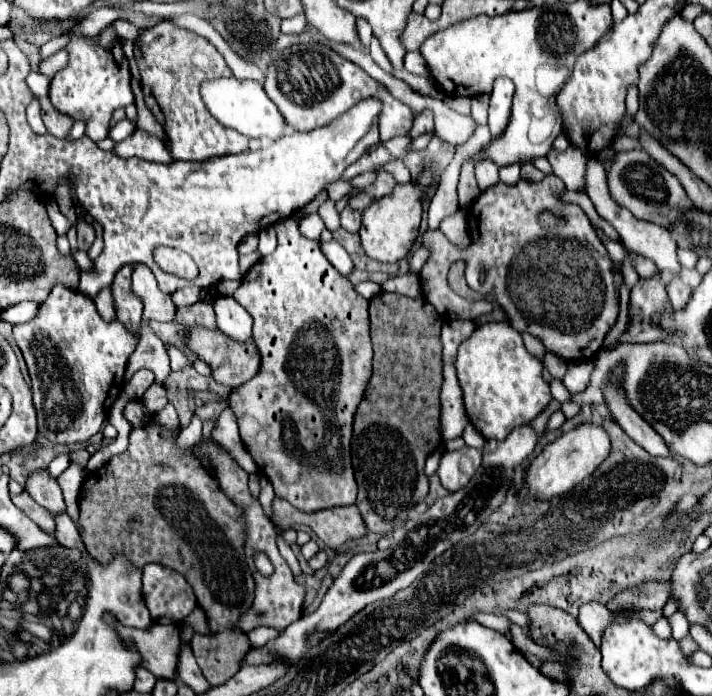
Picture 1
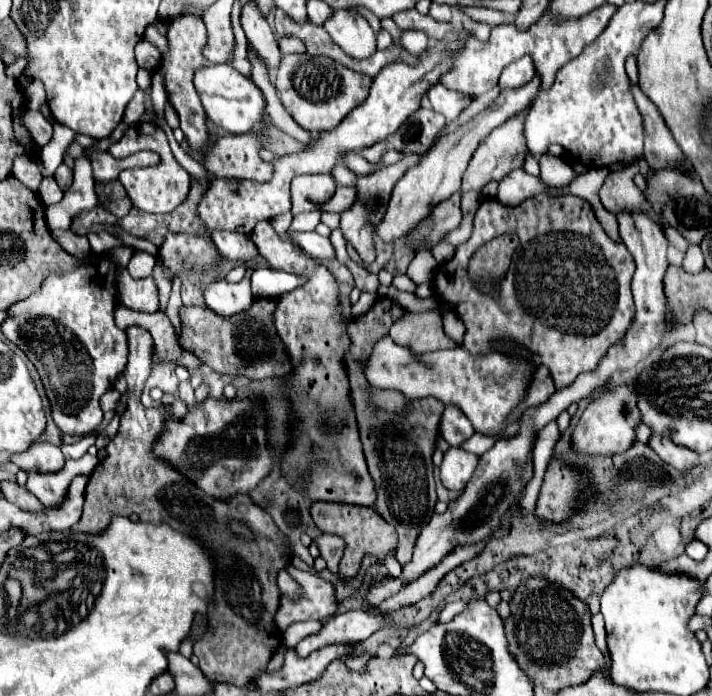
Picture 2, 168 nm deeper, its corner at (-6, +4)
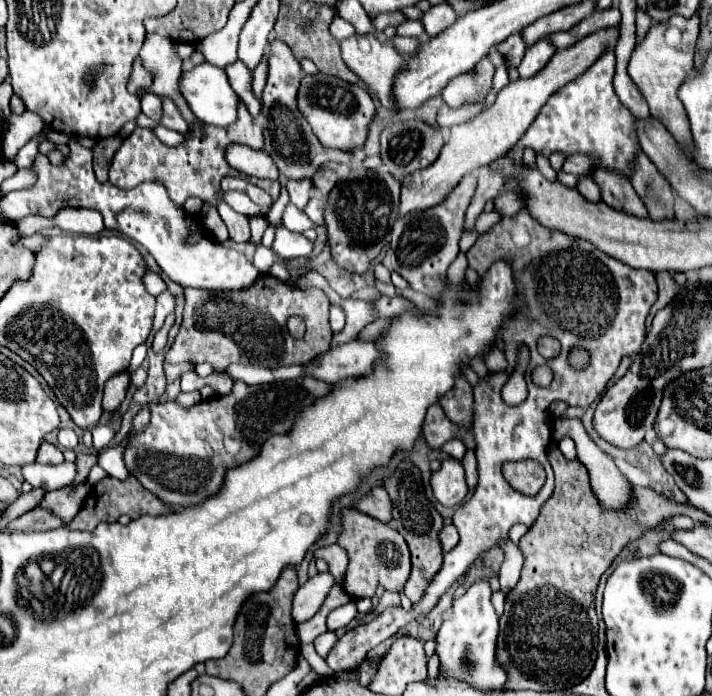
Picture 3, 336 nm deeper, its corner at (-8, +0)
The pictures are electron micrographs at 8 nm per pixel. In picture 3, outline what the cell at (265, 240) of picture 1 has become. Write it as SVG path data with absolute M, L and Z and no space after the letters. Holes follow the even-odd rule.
M289 203L283 211L283 225L289 229L289 231L295 231L295 233L303 233L307 229L315 229L317 225L303 213L299 211L293 203Z

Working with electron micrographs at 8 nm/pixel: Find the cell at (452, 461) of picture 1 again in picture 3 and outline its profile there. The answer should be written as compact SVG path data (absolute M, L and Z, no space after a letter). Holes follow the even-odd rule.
M447 457L441 463L441 469L433 473L431 487L433 487L433 493L439 499L439 503L443 503L445 507L461 505L469 493L461 461Z

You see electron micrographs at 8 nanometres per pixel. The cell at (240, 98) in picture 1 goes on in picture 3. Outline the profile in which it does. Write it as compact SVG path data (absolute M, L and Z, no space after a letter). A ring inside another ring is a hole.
M203 63L203 65L197 65L193 69L189 67L187 71L183 71L183 75L179 79L179 89L199 121L203 121L207 125L217 125L217 127L229 127L237 121L239 97L231 89L225 69L215 67L211 63Z

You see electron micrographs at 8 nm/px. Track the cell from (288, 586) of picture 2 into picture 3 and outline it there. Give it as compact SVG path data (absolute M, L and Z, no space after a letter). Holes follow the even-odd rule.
M317 573L303 587L299 587L293 597L293 611L291 611L293 621L301 623L311 619L321 607L323 599L327 597L327 591L331 585L335 585L335 581L329 573Z

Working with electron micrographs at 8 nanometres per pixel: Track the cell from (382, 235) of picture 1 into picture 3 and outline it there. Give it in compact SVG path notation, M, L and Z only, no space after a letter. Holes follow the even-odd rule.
M613 27L601 29L584 37L569 49L557 51L551 57L551 61L537 75L533 75L529 79L517 79L517 81L509 83L507 87L503 87L499 91L495 103L487 111L475 115L473 119L469 119L465 123L453 125L449 129L449 139L443 145L437 161L403 179L401 205L399 205L401 217L405 217L407 213L413 213L413 211L425 211L429 207L443 203L443 199L447 199L449 191L459 183L459 179L463 175L505 155L505 151L517 143L519 135L523 135L523 131L537 117L539 109L545 105L549 95L555 93L557 89L561 89L565 83L582 75L607 47L615 47L617 37L619 37L619 29L613 29Z

